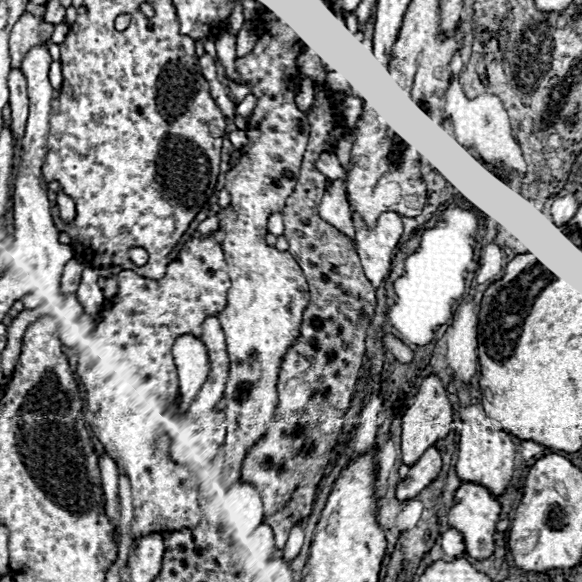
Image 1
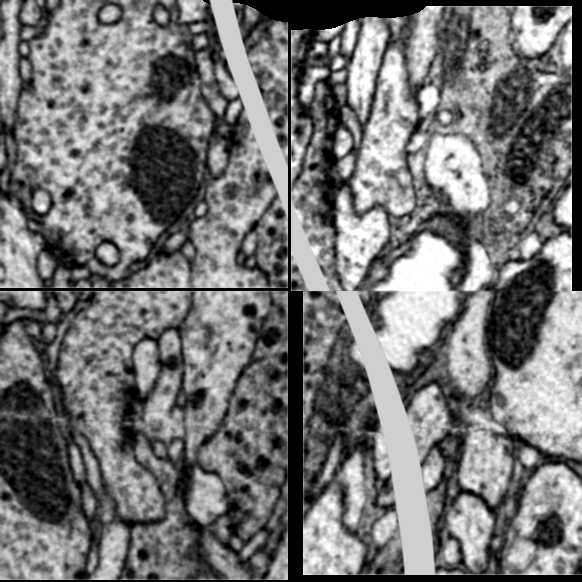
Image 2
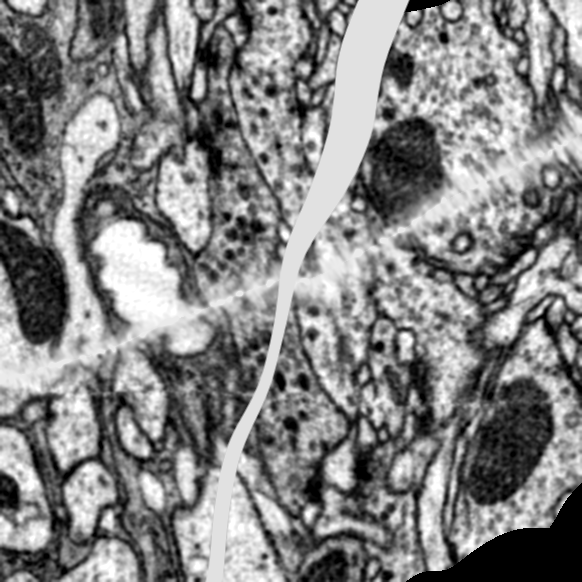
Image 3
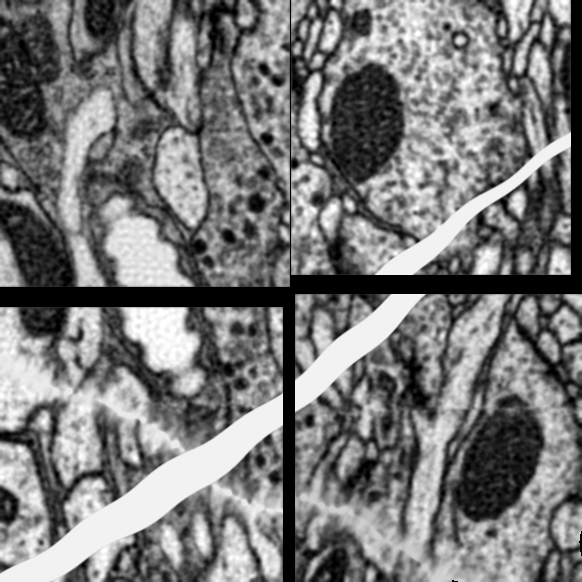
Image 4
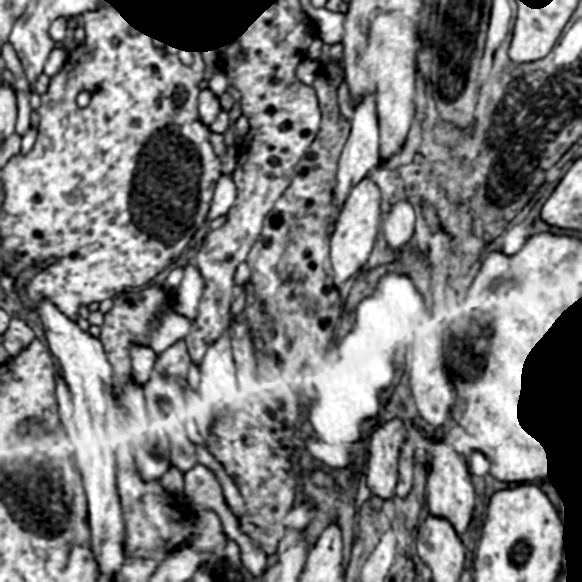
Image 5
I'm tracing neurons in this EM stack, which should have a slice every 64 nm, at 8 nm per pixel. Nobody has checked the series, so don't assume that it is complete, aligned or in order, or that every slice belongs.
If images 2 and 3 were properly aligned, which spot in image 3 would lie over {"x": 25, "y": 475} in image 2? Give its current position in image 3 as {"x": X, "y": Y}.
{"x": 516, "y": 457}

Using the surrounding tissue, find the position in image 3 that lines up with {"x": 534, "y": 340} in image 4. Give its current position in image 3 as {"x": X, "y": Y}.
{"x": 554, "y": 341}

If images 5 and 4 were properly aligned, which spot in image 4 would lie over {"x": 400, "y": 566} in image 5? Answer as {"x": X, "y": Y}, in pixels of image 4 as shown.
{"x": 157, "y": 562}

